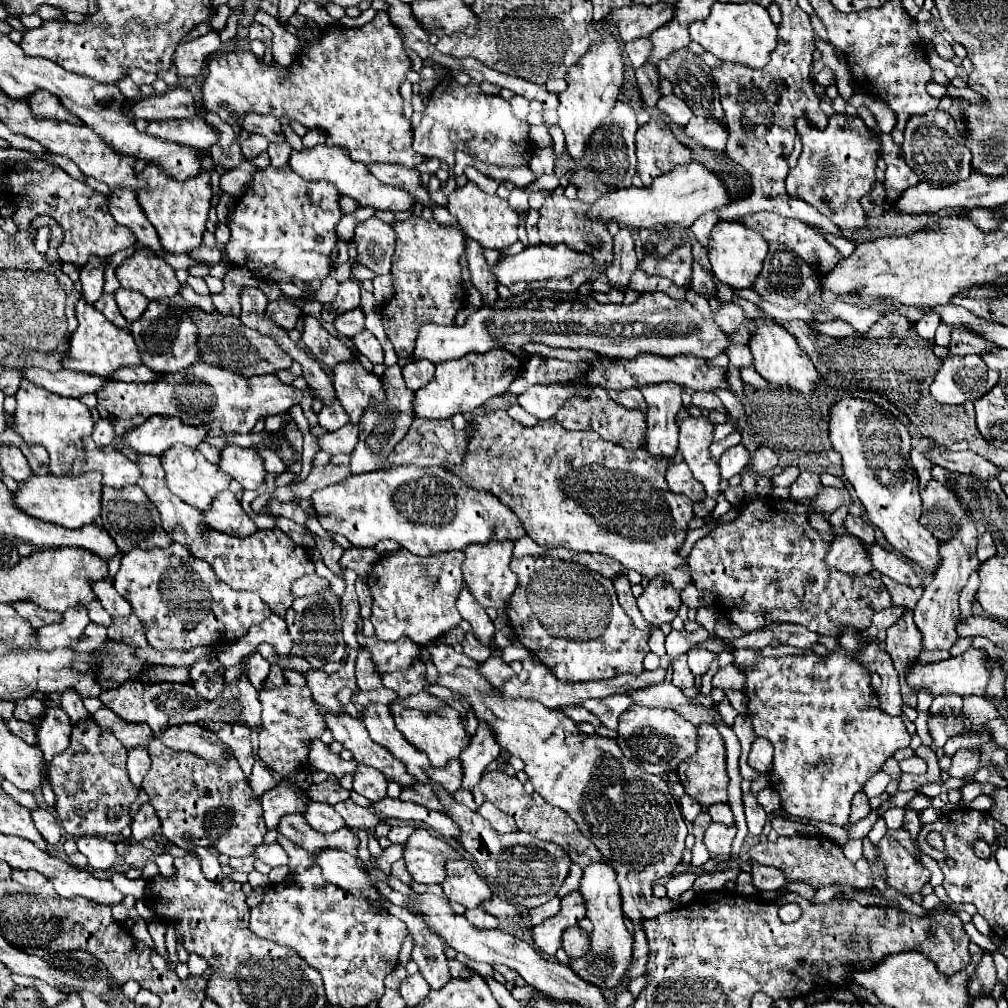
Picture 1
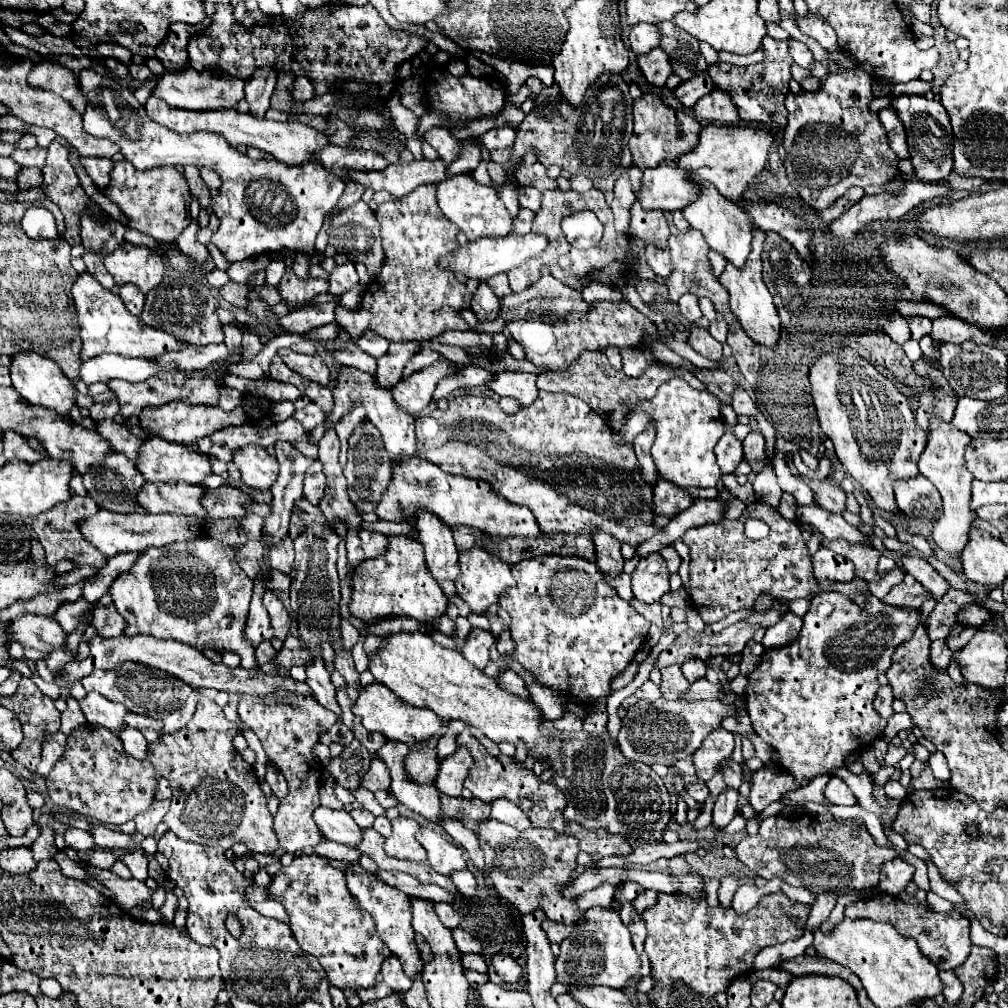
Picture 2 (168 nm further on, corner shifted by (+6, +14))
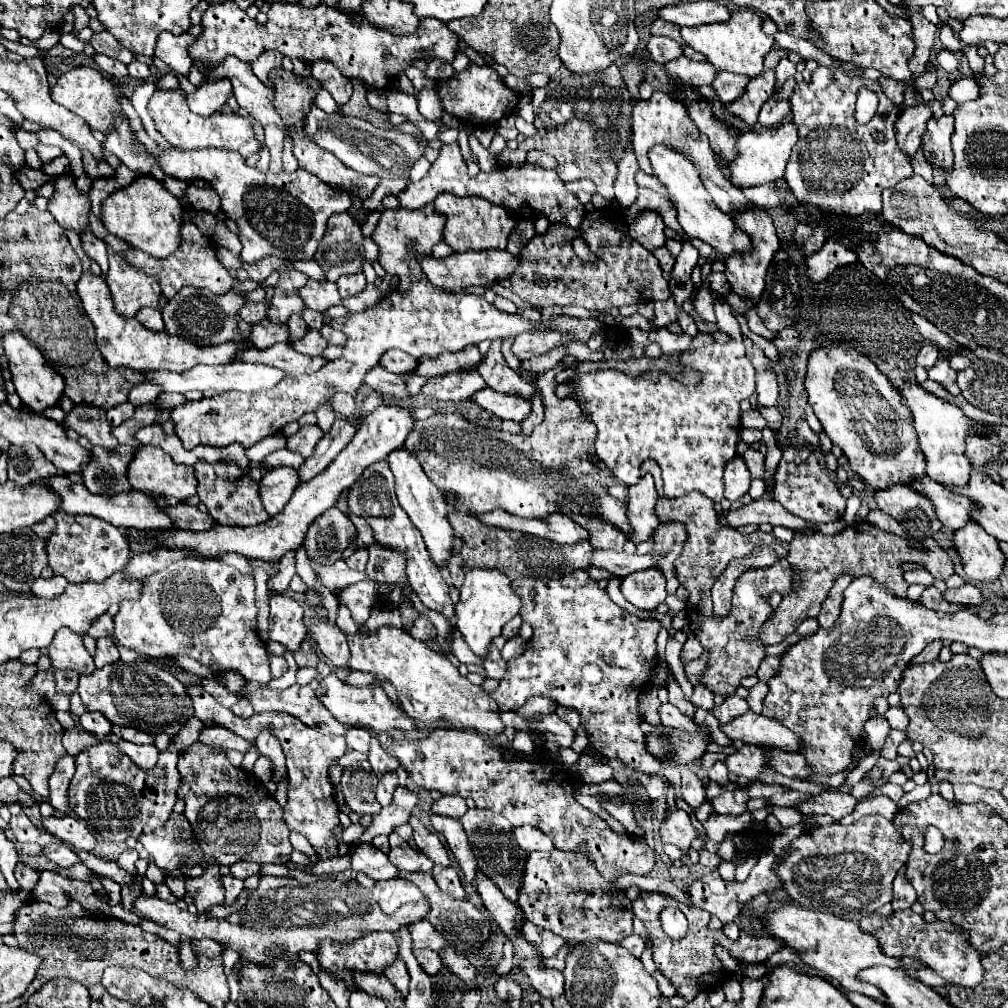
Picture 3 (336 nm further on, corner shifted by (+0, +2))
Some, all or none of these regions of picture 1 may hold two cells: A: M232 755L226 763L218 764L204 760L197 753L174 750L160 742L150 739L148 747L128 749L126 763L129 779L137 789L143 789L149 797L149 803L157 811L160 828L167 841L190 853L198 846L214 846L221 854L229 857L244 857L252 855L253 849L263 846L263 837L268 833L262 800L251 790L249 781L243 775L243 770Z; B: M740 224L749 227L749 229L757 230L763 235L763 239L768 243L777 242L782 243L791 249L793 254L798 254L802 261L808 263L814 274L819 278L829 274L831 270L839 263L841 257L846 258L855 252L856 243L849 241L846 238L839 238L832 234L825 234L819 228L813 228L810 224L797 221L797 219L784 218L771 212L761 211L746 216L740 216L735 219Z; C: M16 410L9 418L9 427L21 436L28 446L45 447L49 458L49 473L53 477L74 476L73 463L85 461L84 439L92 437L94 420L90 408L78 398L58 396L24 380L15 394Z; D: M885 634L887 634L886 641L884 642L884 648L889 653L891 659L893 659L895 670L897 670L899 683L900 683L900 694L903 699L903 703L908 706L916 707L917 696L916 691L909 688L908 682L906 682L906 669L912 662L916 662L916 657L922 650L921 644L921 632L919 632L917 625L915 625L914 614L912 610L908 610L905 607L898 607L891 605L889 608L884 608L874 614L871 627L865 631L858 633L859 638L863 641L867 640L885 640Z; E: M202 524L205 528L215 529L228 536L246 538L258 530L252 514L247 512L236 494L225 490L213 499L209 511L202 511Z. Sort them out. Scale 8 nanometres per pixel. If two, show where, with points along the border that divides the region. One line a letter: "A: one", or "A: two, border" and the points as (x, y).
A: two, border (147, 748), (150, 763), (148, 772), (142, 779), (142, 787)
B: two, border (814, 229), (831, 243), (842, 256)
C: one
D: two, border (906, 609), (886, 630), (887, 633)
E: one

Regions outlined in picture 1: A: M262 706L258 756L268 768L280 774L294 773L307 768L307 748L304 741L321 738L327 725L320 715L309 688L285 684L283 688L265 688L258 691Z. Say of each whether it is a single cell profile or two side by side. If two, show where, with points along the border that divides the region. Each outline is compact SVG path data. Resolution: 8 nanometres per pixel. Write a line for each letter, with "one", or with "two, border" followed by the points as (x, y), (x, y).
A: one

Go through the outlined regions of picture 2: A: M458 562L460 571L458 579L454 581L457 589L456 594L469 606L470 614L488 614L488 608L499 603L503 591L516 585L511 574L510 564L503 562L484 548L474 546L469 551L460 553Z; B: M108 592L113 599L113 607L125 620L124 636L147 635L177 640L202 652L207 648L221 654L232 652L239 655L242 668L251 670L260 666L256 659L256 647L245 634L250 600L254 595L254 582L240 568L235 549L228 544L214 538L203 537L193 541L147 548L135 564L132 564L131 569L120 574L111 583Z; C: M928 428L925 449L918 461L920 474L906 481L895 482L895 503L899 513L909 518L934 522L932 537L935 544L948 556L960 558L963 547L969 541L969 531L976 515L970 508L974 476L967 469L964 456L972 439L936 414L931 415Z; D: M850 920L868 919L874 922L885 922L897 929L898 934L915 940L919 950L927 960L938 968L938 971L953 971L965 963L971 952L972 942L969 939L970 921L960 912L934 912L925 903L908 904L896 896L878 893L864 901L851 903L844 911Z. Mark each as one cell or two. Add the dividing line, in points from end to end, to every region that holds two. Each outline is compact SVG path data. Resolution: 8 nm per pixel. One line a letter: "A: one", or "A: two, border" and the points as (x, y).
A: one
B: one
C: two, border (920, 474), (924, 475), (934, 485), (941, 499), (942, 514), (935, 523)
D: one

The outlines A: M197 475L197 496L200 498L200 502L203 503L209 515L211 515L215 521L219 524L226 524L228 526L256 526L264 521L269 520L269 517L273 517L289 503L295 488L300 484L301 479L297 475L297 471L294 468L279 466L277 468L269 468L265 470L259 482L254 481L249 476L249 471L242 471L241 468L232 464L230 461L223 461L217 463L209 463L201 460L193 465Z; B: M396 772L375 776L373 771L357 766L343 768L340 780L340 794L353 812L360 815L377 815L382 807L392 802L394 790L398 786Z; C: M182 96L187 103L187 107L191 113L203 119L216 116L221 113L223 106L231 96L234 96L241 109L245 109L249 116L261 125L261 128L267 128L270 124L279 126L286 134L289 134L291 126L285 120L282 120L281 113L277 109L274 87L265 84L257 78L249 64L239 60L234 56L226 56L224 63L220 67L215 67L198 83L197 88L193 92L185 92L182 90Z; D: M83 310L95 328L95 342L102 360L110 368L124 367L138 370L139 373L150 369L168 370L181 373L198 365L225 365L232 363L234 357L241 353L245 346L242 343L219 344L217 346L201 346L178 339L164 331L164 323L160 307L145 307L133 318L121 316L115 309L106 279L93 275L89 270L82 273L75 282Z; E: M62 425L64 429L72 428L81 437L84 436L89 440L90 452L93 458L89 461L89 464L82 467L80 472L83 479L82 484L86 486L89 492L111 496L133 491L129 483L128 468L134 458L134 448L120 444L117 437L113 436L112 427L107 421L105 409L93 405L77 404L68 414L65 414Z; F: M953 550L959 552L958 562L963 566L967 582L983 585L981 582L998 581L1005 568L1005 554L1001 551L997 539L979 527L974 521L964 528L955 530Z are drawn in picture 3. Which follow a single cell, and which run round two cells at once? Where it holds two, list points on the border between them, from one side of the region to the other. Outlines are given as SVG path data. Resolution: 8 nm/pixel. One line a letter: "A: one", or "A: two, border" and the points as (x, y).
A: two, border (258, 482), (259, 499), (270, 516)
B: two, border (378, 777), (374, 793), (376, 801), (381, 807)
C: two, border (205, 77), (211, 79), (225, 76), (230, 81), (234, 95)
D: two, border (133, 317), (151, 330), (163, 331)
E: two, border (122, 445), (113, 451), (104, 450), (99, 446), (91, 447)
F: one

